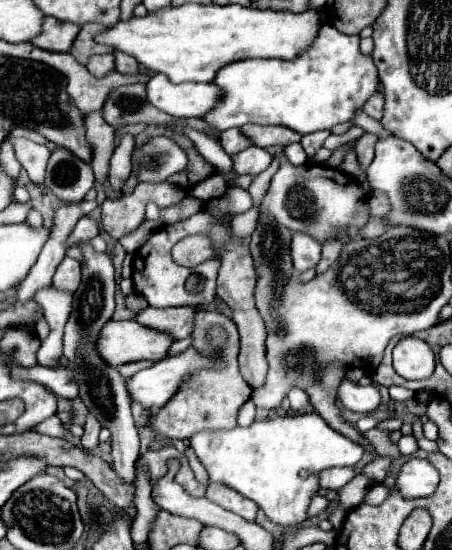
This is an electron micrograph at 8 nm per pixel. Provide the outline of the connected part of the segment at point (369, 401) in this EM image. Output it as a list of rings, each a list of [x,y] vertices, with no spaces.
[[[343,380],[339,386],[339,398],[345,408],[363,414],[369,414],[381,406],[381,394],[373,384],[359,386],[349,380]]]

